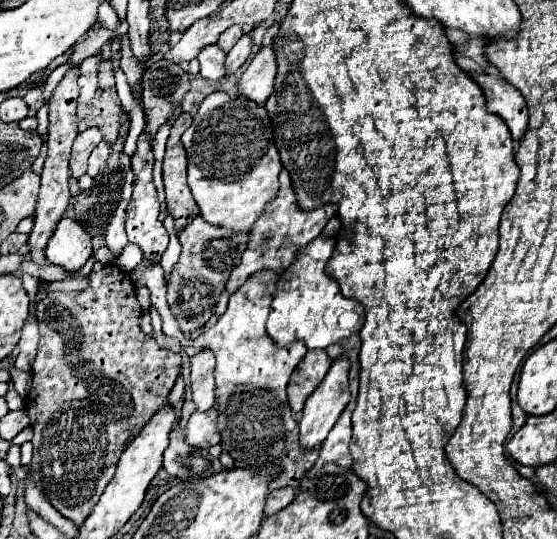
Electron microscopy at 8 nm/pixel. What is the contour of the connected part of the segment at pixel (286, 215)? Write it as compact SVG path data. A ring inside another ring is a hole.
M281 170L279 174L279 190L273 202L269 202L269 206L265 206L261 218L257 218L257 222L251 228L251 238L249 238L249 246L243 254L241 264L231 272L231 278L227 282L227 290L229 294L233 294L239 286L245 284L245 280L259 272L259 270L275 270L277 274L283 274L285 268L291 266L291 262L295 260L297 252L307 246L313 238L317 238L325 224L335 216L337 206L333 204L325 204L317 210L305 212L297 206L297 196L293 194L293 186L291 186L291 178L287 170Z

